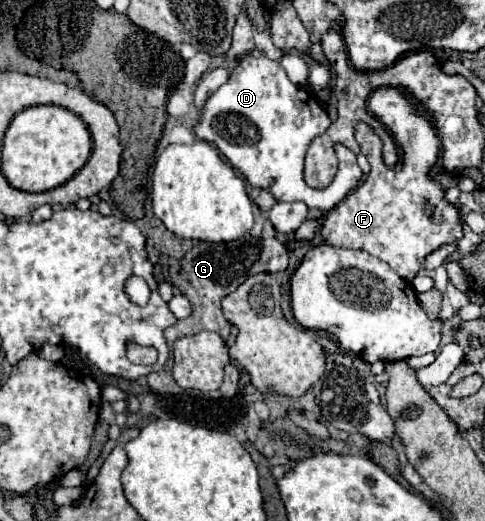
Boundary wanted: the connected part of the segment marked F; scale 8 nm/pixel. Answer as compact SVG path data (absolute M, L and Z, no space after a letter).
M377 88L371 94L369 110L393 132L403 152L403 164L397 170L389 170L381 158L381 138L369 124L357 122L355 138L371 164L371 172L363 186L347 194L333 212L325 216L321 234L331 246L369 252L371 256L387 262L399 276L403 276L403 280L411 282L429 252L443 244L453 244L463 236L461 218L457 214L457 206L449 204L443 194L439 194L443 192L441 186L429 178L429 168L431 164L437 164L441 152L441 142L431 120L425 118L411 98L397 88Z

